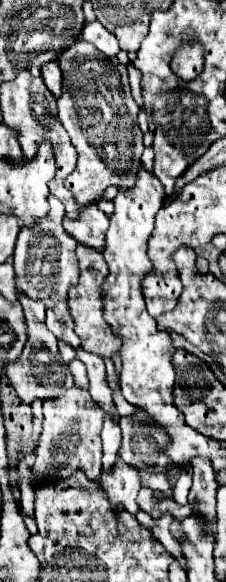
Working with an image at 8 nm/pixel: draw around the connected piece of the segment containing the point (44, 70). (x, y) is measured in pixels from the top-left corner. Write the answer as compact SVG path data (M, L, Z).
M57 60L45 62L45 66L41 66L41 76L47 88L53 92L53 96L59 96L61 94L61 70L59 70Z

